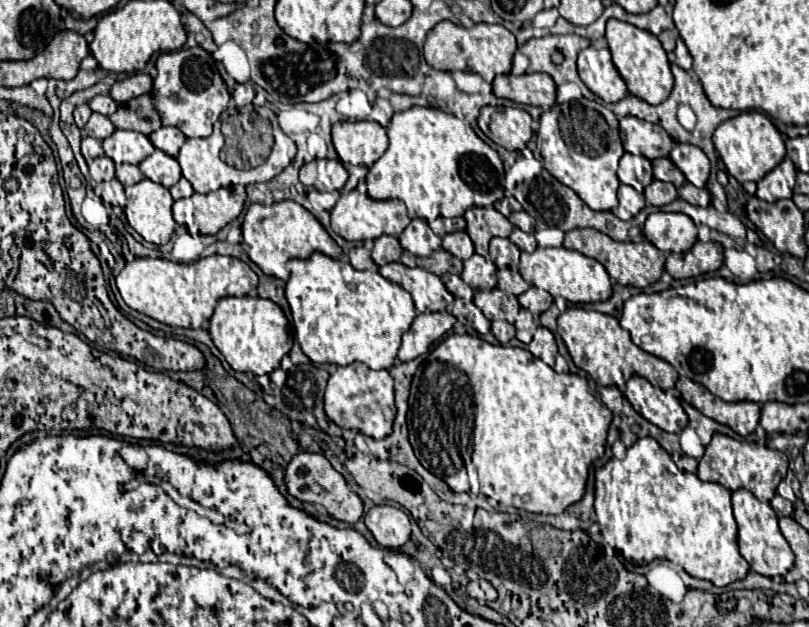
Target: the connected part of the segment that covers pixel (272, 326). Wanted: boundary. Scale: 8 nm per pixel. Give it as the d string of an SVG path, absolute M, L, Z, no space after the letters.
M223 297L211 317L209 335L235 371L253 375L269 375L275 371L293 345L285 313L277 303L261 297Z

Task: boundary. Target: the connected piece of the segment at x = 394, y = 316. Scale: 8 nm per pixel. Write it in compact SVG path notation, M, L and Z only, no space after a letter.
M313 253L307 259L293 259L289 263L291 277L285 287L285 297L291 305L295 337L303 353L313 363L349 365L361 361L371 369L389 369L395 363L401 337L415 319L415 305L411 295L397 283L387 281L377 271L357 271L343 259L331 259L323 253Z

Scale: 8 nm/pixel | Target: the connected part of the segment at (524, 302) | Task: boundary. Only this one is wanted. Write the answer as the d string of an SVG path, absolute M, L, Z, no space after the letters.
M529 287L523 295L519 295L519 303L521 303L521 307L529 309L535 317L539 317L543 311L547 311L551 307L553 297L539 287Z

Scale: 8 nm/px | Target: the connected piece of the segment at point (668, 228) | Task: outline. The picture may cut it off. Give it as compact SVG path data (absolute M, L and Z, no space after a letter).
M651 213L643 235L665 253L687 253L697 241L697 225L683 213Z

